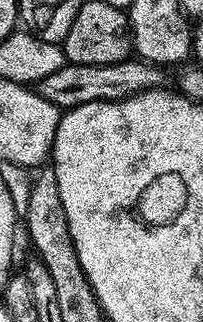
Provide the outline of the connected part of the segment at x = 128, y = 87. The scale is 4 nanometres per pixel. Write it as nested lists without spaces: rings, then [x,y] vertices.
[[[129,56],[124,62],[117,64],[77,64],[67,62],[53,76],[45,76],[37,84],[37,92],[49,104],[58,106],[64,111],[81,104],[94,102],[119,102],[123,98],[131,98],[135,94],[144,94],[147,90],[157,90],[166,87],[169,74],[166,69],[151,65],[150,62]]]

